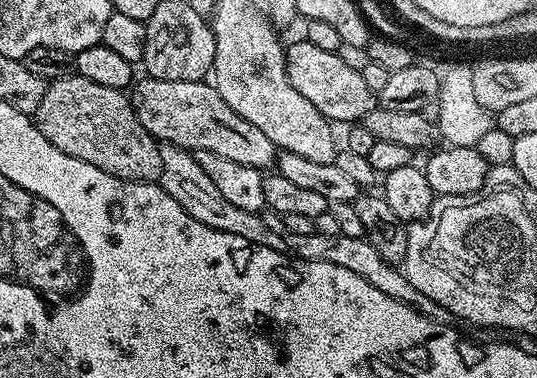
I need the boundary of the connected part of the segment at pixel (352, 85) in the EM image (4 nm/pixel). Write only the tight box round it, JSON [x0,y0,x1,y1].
[284,38,377,126]

